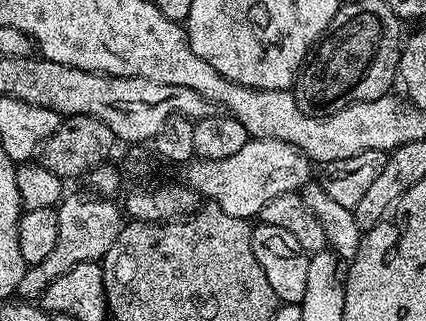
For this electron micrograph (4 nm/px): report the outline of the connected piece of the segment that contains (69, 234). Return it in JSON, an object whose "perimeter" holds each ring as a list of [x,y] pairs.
{"perimeter":[[[87,194],[88,196],[71,196],[65,195],[61,199],[56,208],[56,217],[58,218],[58,238],[54,242],[54,250],[50,250],[50,255],[42,262],[30,264],[25,267],[22,274],[22,282],[18,282],[18,290],[16,296],[21,301],[36,302],[41,299],[46,290],[46,286],[50,286],[50,282],[54,282],[54,278],[62,278],[62,274],[66,274],[66,270],[74,270],[74,266],[78,266],[82,262],[100,262],[103,261],[105,254],[110,250],[110,246],[114,246],[114,238],[118,238],[122,227],[122,212],[119,207],[112,205],[111,199],[105,198],[99,194]]]}

